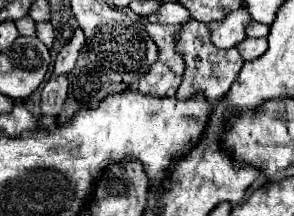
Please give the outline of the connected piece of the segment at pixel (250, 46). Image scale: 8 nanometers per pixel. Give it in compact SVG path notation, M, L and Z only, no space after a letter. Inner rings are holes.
M244 38L236 48L244 60L256 60L268 50L268 42L264 38Z

